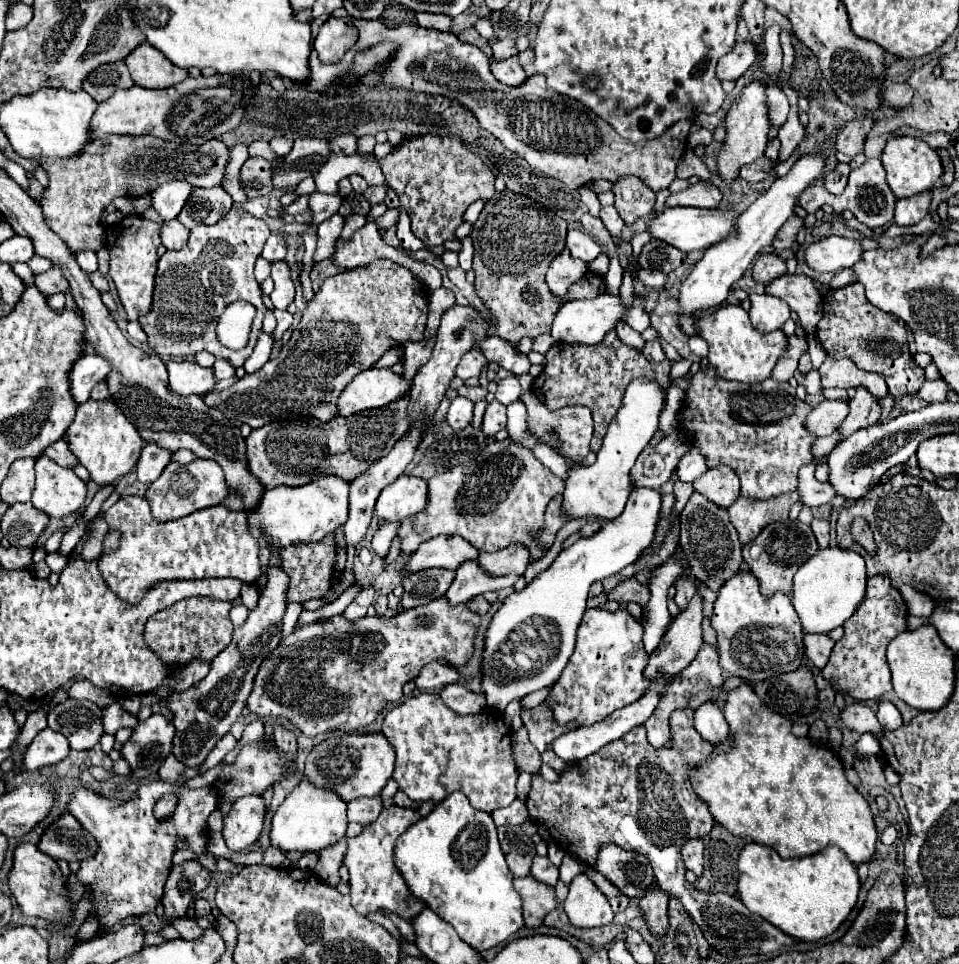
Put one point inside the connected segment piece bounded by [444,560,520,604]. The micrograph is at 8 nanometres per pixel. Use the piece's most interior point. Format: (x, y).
(470, 581)

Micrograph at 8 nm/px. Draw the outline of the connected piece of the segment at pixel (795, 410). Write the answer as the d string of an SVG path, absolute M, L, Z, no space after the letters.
M706 366L698 370L686 390L686 398L676 418L680 422L680 430L692 436L692 444L706 456L706 466L730 466L740 478L740 496L754 500L768 500L780 496L784 492L796 490L796 474L804 464L812 462L810 446L814 444L814 436L804 430L804 420L810 414L810 406L796 396L796 388L788 382L764 380L760 384L738 384L718 376L714 366Z

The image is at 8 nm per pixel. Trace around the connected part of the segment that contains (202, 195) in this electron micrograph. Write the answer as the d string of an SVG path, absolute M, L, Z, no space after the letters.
M194 188L186 200L186 206L178 214L178 220L186 228L194 228L198 224L216 224L224 218L232 208L230 194L222 188Z

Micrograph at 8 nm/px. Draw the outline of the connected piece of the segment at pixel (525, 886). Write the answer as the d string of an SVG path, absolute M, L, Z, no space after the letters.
M532 876L514 878L514 888L524 900L524 922L526 928L538 928L548 912L552 912L556 904L554 888L534 880Z

